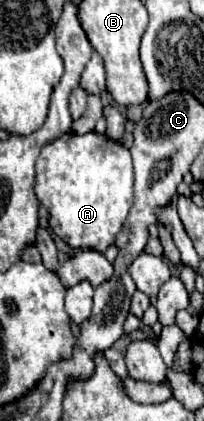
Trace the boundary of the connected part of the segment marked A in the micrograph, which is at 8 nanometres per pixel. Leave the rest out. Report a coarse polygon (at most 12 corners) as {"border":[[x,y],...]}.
{"border":[[64,133],[36,159],[52,231],[104,253],[132,207],[130,151]]}

